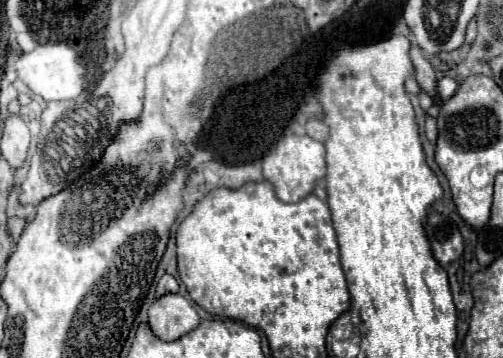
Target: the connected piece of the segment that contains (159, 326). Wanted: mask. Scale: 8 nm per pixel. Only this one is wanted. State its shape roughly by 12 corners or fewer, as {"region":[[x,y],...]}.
{"region":[[182,294],[150,304],[148,324],[172,342],[194,330],[200,316]]}

